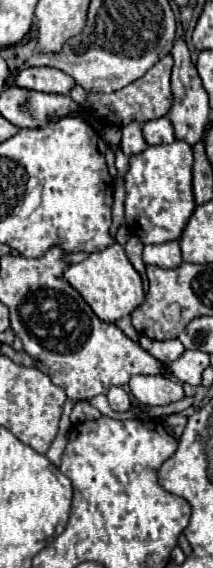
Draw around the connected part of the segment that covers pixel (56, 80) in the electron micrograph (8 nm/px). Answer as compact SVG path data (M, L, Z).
M28 67L18 73L16 85L24 89L44 91L44 93L62 93L68 95L74 87L74 79L60 69L52 67Z

